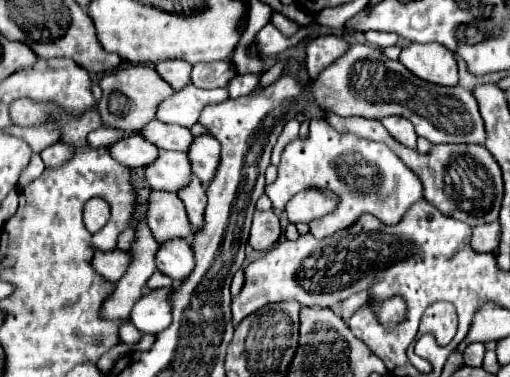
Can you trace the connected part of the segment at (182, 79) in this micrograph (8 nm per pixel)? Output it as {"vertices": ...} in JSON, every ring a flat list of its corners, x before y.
{"vertices":[[167,60,155,66,155,70,159,72,159,76,167,82,171,82,171,86,175,86,175,90,183,90,191,84,191,64,183,62,183,60]]}

